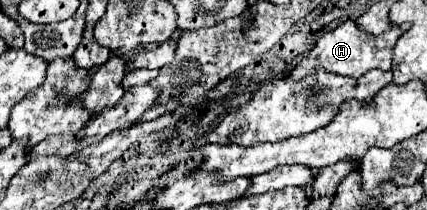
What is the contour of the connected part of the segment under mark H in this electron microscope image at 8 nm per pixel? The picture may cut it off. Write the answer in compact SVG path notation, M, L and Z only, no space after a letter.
M343 22L339 24L335 30L327 32L323 38L317 40L317 44L313 46L313 50L309 52L307 58L303 58L293 70L291 70L291 78L293 80L301 80L305 74L309 74L313 68L323 66L329 72L341 74L341 76L361 76L371 68L379 68L379 70L389 70L391 68L391 54L393 54L393 46L397 42L397 38L401 36L401 28L393 26L391 30L375 36L369 34L365 30L361 30L357 26L357 22Z

